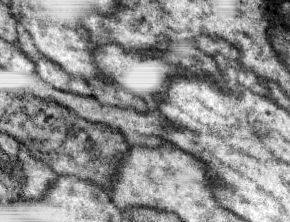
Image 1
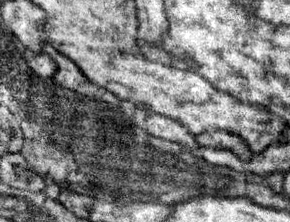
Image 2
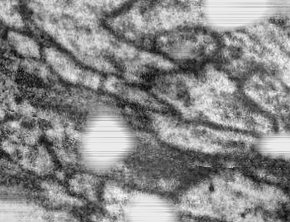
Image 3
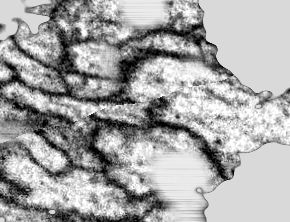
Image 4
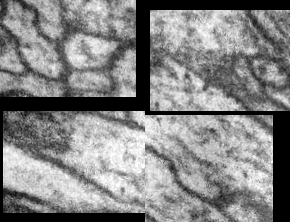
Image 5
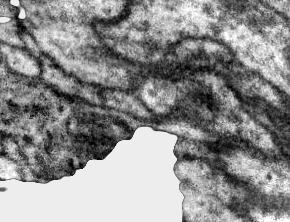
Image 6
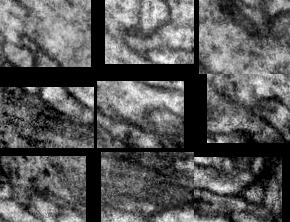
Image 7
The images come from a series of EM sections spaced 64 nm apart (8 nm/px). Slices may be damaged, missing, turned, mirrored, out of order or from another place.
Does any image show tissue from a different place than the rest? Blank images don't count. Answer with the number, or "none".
none

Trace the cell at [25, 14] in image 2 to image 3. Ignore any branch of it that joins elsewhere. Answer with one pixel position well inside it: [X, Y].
[5, 0]

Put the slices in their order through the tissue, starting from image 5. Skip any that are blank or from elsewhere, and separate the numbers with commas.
5, 4, 1, 6, 3, 7, 2

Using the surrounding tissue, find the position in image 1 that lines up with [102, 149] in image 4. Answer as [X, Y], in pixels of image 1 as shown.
[84, 154]

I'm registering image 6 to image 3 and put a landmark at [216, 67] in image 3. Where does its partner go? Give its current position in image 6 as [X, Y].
[220, 81]

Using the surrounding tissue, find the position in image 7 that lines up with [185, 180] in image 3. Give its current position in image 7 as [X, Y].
[148, 198]

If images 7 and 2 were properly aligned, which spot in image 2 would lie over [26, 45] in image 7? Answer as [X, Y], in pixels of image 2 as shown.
[39, 48]

